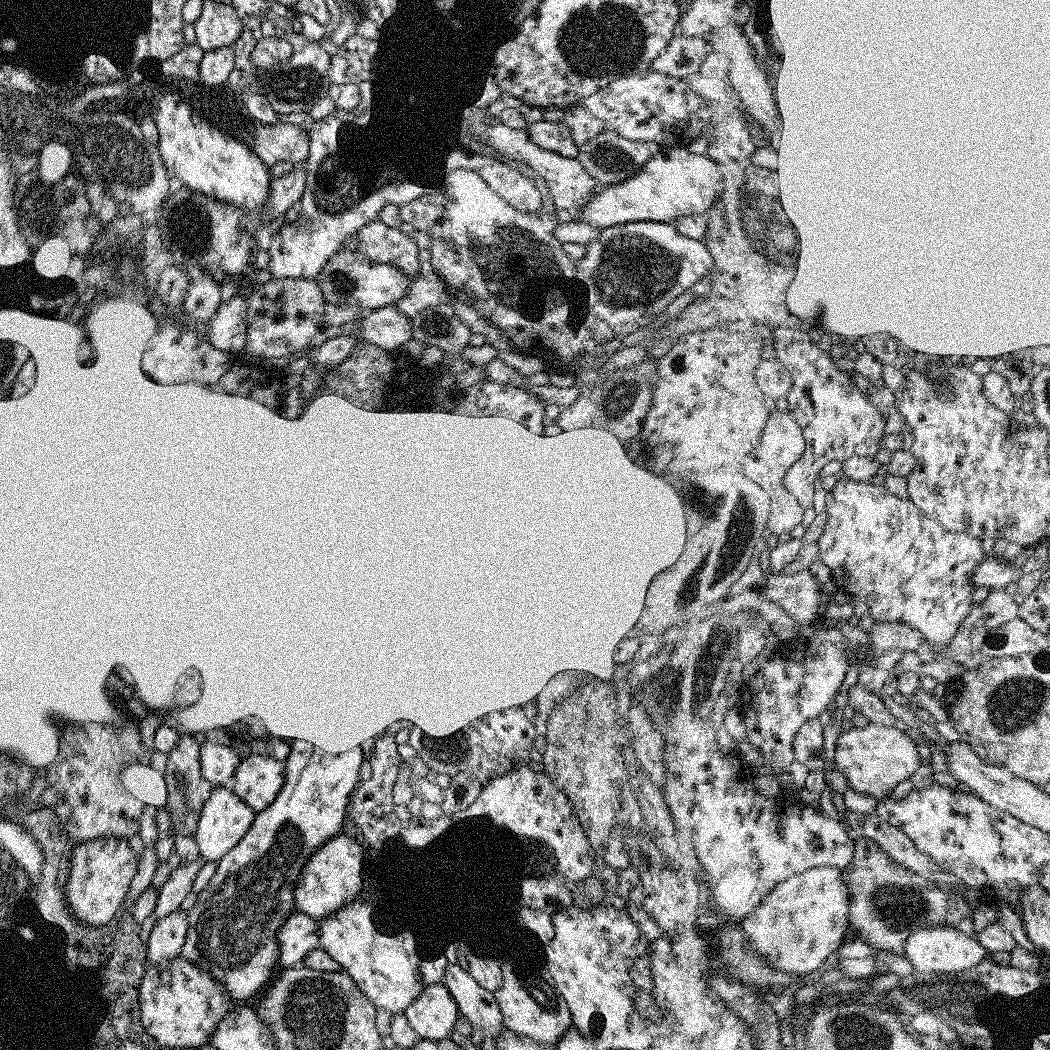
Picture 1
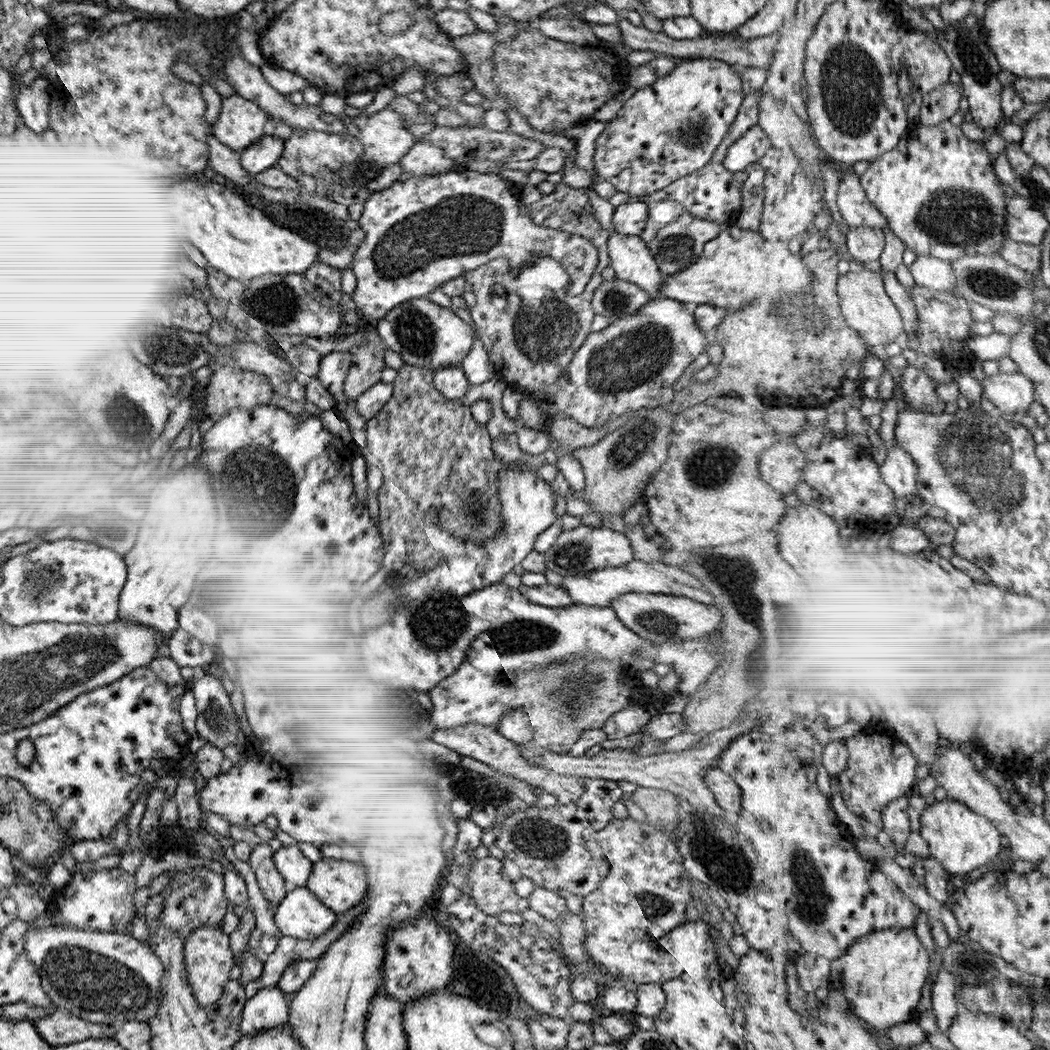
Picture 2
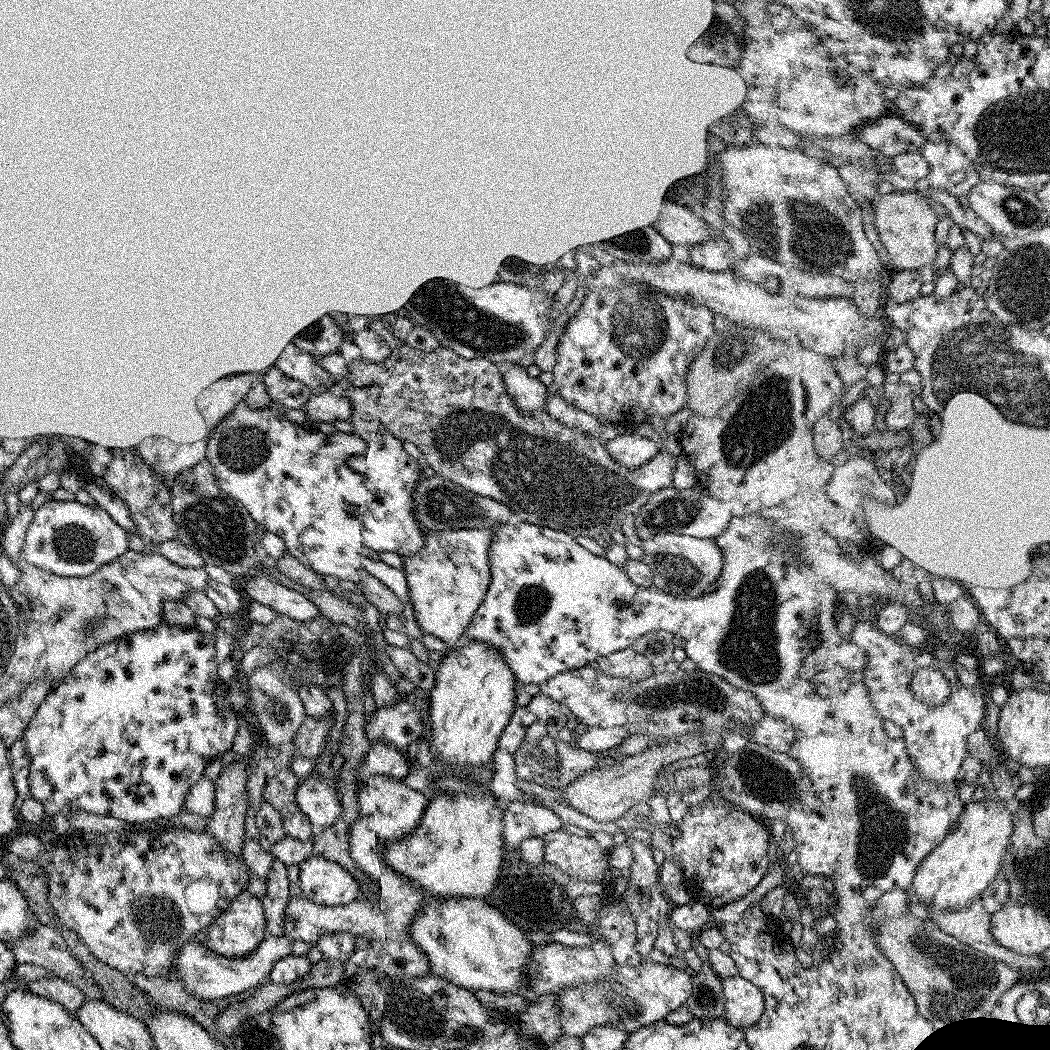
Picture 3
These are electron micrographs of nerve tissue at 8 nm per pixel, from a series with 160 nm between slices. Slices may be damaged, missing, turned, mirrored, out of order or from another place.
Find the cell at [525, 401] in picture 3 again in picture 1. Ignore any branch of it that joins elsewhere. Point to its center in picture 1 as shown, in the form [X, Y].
[384, 327]

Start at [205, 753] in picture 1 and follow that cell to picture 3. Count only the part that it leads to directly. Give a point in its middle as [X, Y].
[316, 798]

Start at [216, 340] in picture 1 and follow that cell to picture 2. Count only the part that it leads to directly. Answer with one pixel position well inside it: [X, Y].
[332, 371]

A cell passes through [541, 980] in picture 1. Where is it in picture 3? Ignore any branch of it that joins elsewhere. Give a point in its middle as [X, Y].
[743, 1004]

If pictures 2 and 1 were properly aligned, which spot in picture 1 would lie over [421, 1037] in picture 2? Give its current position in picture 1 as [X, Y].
[319, 927]

